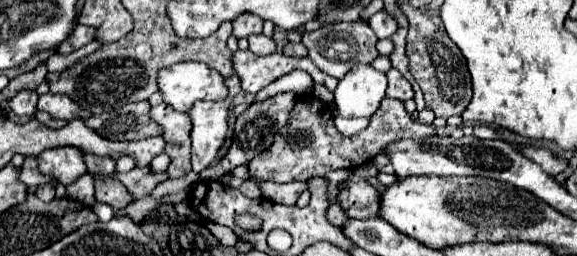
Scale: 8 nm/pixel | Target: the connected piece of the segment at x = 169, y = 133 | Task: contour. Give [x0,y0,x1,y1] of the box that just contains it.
[150,103,192,178]

